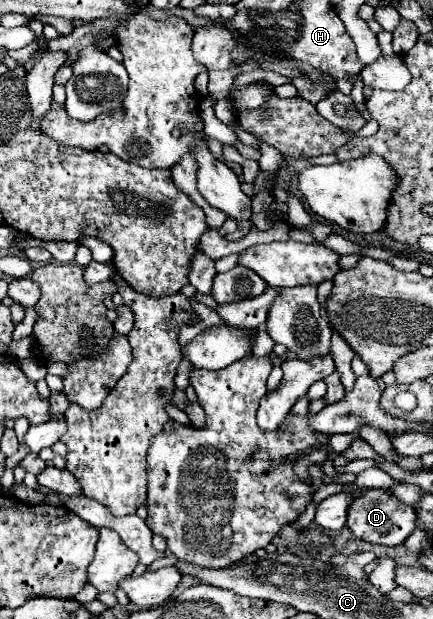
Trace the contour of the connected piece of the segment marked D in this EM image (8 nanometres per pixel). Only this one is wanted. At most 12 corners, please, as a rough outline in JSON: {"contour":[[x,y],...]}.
{"contour":[[346,483],[348,527],[394,547],[414,531],[416,511],[390,491]]}

